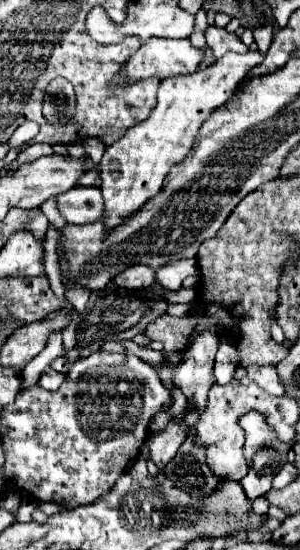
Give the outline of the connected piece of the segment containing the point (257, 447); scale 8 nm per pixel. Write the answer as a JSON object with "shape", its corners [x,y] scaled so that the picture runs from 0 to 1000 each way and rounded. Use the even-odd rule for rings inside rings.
{"shape":[[[833,751],[813,762],[800,762],[800,773],[820,780],[820,813],[813,824],[827,827],[827,845],[847,838],[847,831],[893,813],[913,802],[907,784],[893,784],[893,773],[880,769],[880,758],[867,751]]]}

